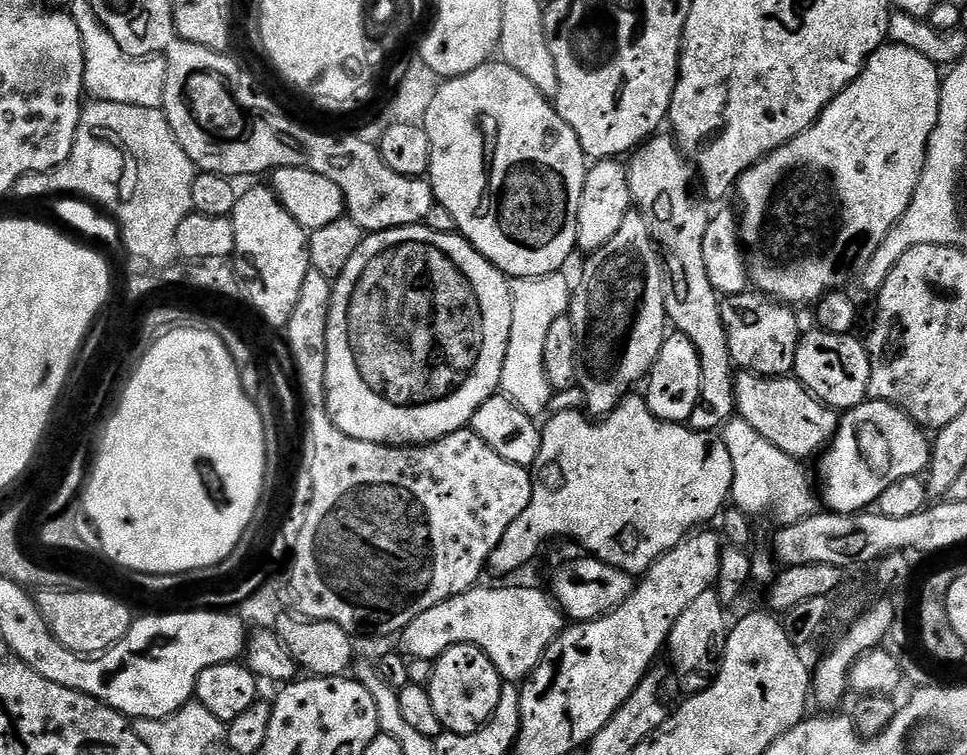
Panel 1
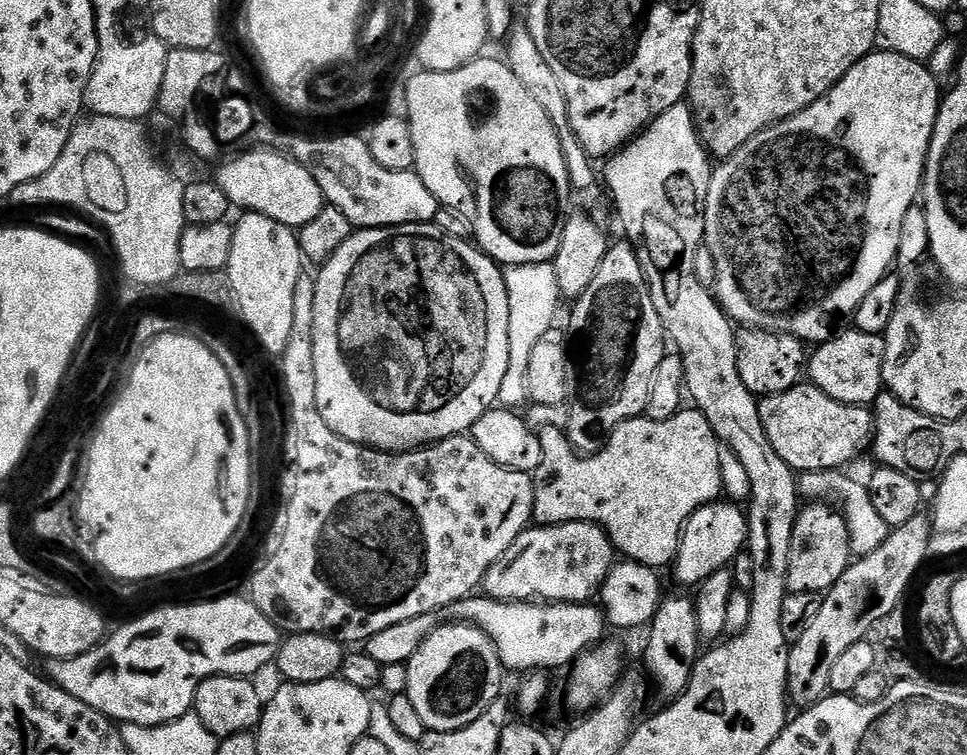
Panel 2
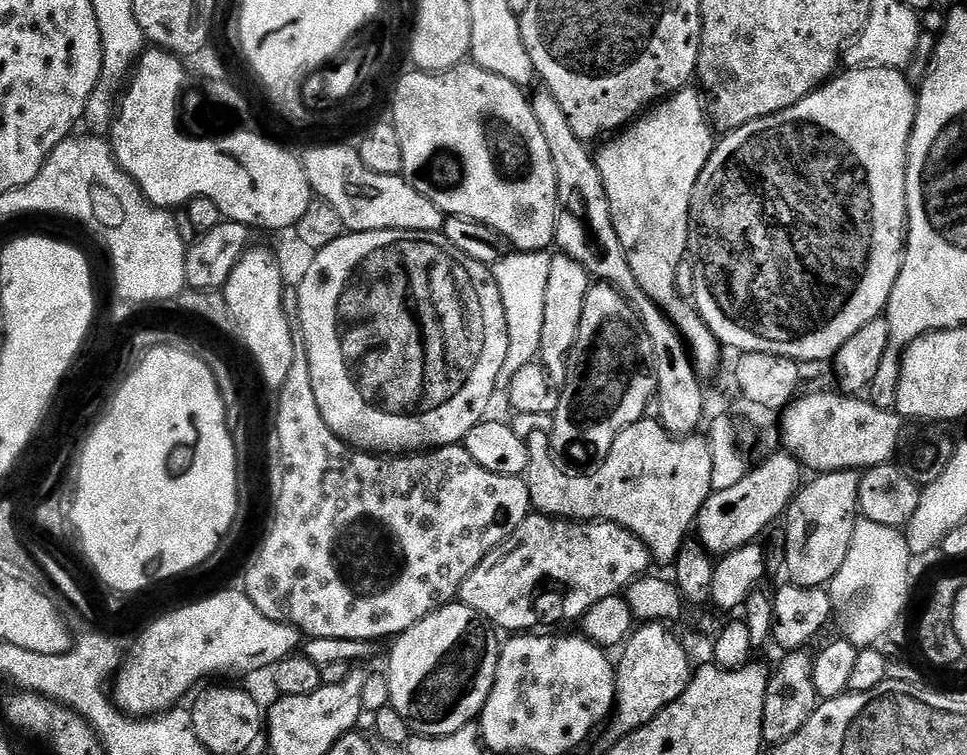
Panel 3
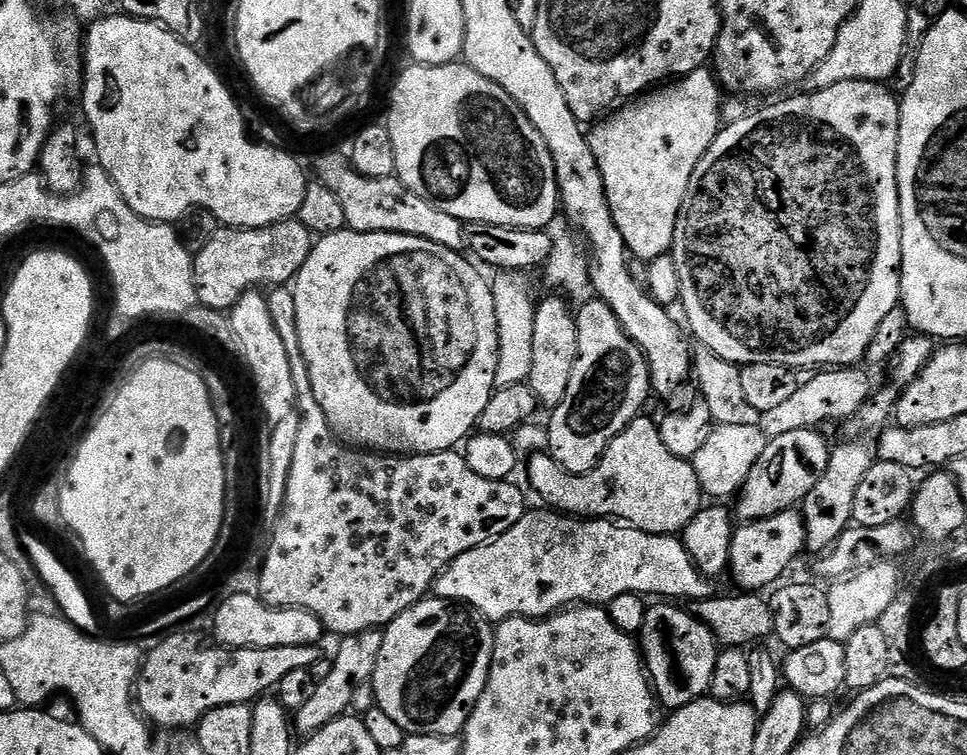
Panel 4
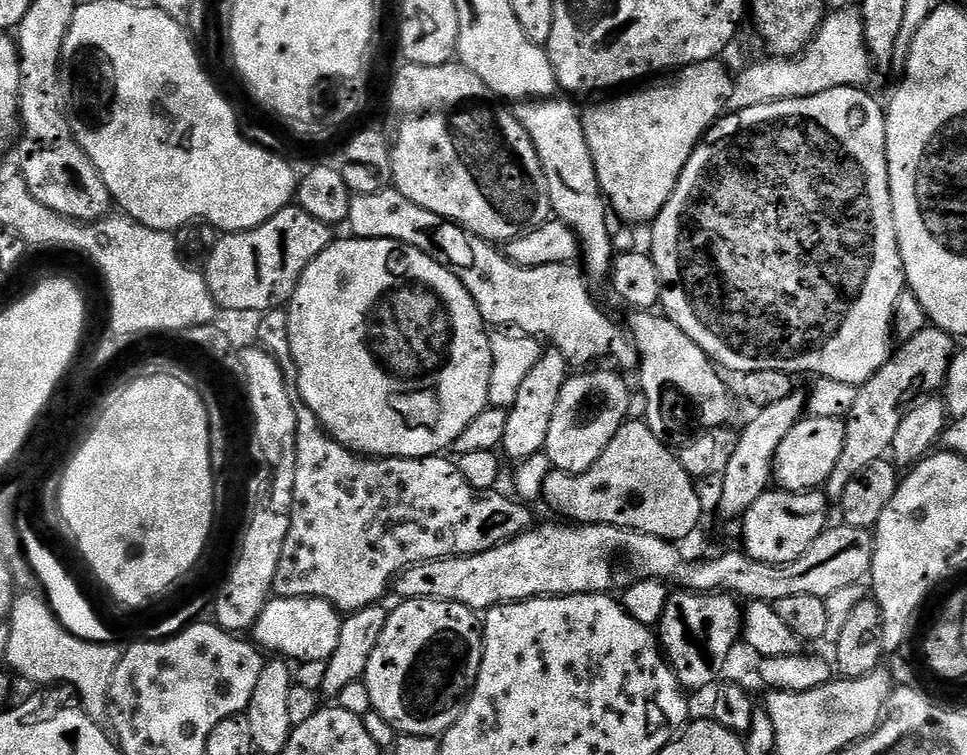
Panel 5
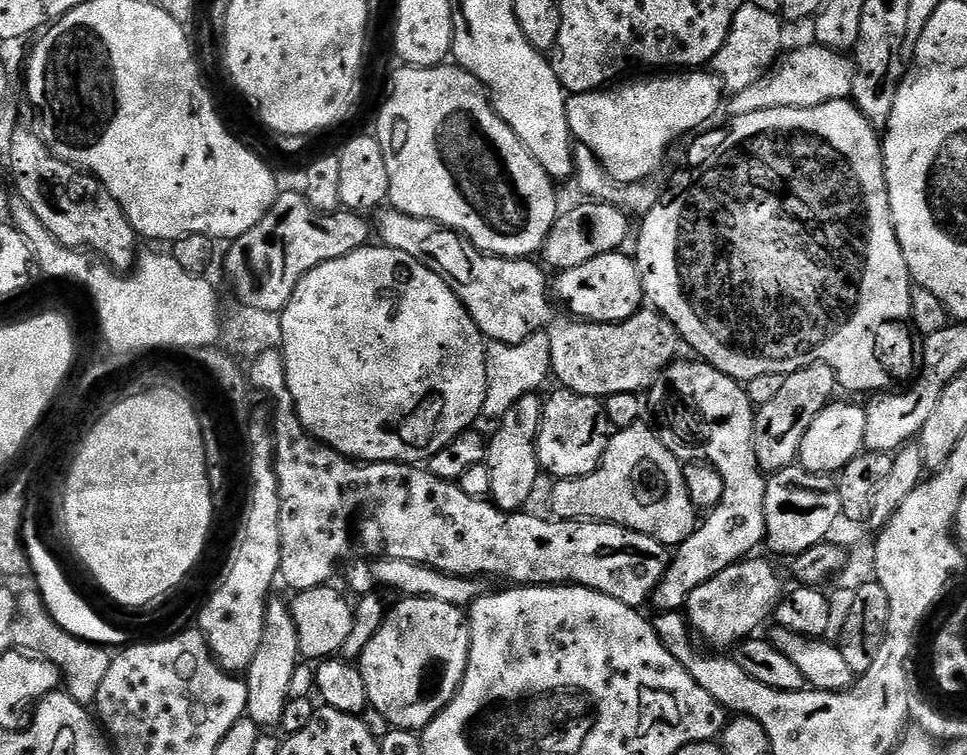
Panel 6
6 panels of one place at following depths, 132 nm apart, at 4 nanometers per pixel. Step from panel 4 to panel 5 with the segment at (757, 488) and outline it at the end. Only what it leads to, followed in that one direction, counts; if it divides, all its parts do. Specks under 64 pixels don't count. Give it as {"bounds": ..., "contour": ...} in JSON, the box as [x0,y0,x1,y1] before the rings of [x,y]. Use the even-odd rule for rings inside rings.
{"bounds":[773,415,845,492],"contour":[[[805,415],[794,426],[794,430],[790,430],[786,438],[782,438],[778,454],[774,454],[773,481],[786,492],[811,492],[823,489],[830,474],[834,474],[834,466],[838,466],[838,458],[842,458],[845,438],[843,419]]]}

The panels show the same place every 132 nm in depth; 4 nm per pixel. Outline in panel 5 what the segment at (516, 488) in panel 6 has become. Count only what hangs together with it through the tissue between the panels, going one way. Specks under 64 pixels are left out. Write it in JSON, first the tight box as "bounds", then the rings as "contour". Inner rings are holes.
{"bounds":[502,347,569,462],"contour":[[[549,347],[541,351],[538,362],[534,362],[534,370],[526,374],[526,382],[518,386],[518,398],[514,398],[512,407],[508,409],[506,434],[502,445],[505,457],[508,455],[512,462],[519,462],[530,458],[530,454],[544,451],[546,434],[550,434],[550,418],[554,418],[554,406],[558,406],[562,386],[568,380],[569,375],[568,359],[558,349]]]}

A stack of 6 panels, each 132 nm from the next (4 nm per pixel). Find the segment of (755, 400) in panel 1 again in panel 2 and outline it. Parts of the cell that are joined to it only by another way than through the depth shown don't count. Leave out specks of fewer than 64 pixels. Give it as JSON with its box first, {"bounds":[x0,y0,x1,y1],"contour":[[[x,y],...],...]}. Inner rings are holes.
{"bounds":[759,382,874,474],"contour":[[[801,382],[782,394],[763,397],[759,405],[770,446],[778,450],[778,458],[797,474],[843,469],[859,452],[867,448],[869,451],[874,440],[874,416],[867,407],[838,402],[811,382]]]}

